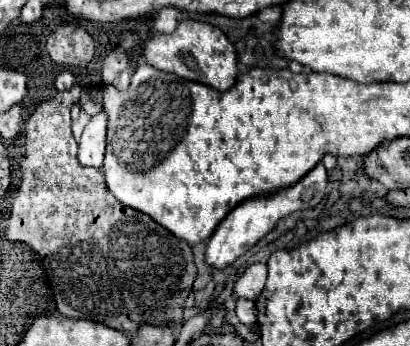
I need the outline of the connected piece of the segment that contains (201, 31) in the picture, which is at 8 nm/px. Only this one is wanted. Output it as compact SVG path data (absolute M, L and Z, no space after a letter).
M194 19L180 21L174 33L168 33L168 35L158 33L158 35L152 35L150 39L146 39L142 45L142 57L146 59L148 65L152 65L160 71L176 73L178 77L204 83L218 91L230 89L234 85L236 73L238 73L236 49L226 39L226 35L218 27L204 23L204 21L194 21Z

